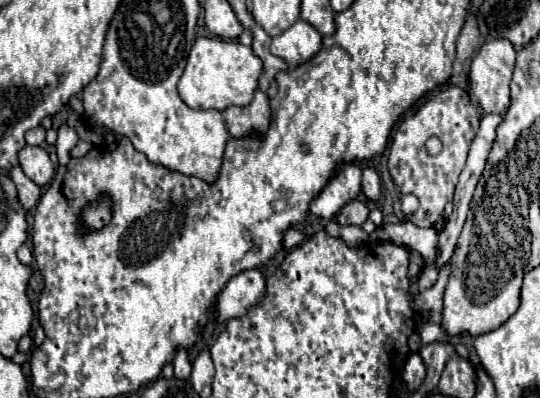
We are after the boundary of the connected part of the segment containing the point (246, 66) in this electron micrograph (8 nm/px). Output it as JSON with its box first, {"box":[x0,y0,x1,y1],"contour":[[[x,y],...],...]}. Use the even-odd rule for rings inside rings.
{"box":[178,37,262,111],"contour":[[[198,37],[188,55],[186,69],[178,81],[182,101],[192,109],[218,109],[224,111],[232,105],[250,105],[254,91],[258,89],[258,77],[262,75],[262,61],[250,47],[238,41]]]}

